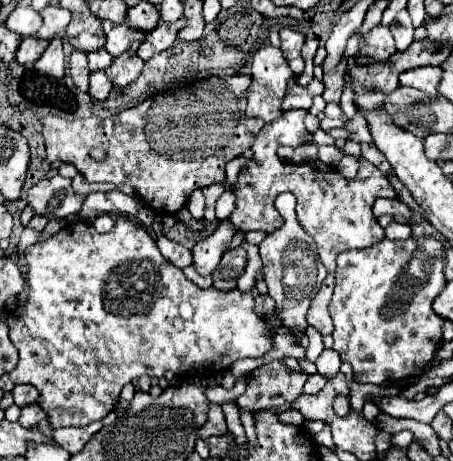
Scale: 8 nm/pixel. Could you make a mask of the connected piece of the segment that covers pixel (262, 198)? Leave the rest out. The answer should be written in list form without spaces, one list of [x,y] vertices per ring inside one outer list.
[[[290,109],[284,111],[280,119],[274,119],[272,123],[266,123],[262,131],[256,135],[256,141],[252,145],[254,157],[246,163],[246,169],[240,171],[238,181],[234,183],[236,193],[236,209],[230,215],[230,221],[240,231],[264,231],[274,233],[284,225],[282,215],[274,207],[274,199],[290,191],[298,199],[296,215],[300,225],[306,229],[306,233],[314,239],[318,247],[318,257],[322,265],[328,271],[328,277],[324,279],[320,291],[310,301],[308,309],[308,325],[320,331],[322,335],[332,333],[332,319],[328,313],[328,305],[334,291],[334,263],[336,255],[348,249],[366,249],[374,243],[380,243],[384,239],[384,229],[378,225],[372,205],[376,197],[396,197],[394,187],[388,183],[388,179],[366,159],[360,159],[360,171],[354,179],[346,179],[340,175],[336,167],[324,165],[322,161],[304,161],[304,163],[286,163],[280,161],[274,153],[274,143],[296,143],[296,139],[302,139],[304,135],[304,117],[306,111],[302,109]]]

